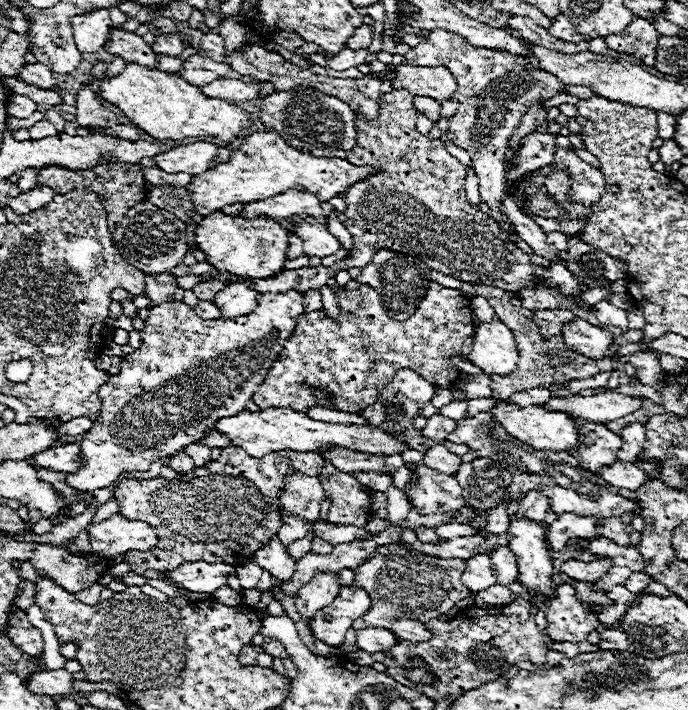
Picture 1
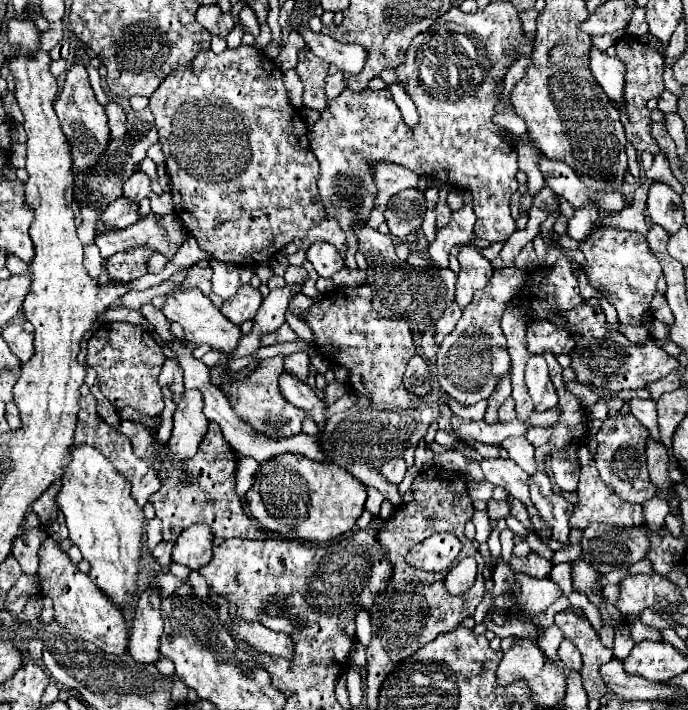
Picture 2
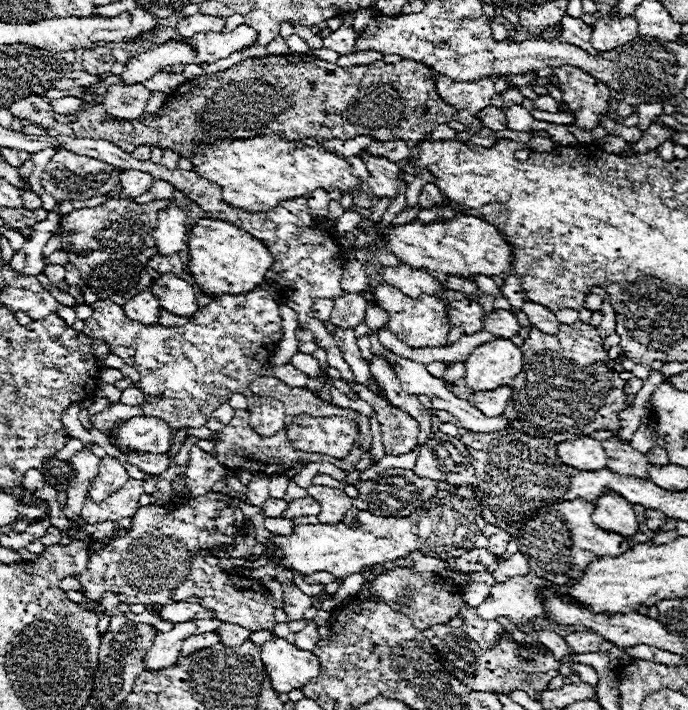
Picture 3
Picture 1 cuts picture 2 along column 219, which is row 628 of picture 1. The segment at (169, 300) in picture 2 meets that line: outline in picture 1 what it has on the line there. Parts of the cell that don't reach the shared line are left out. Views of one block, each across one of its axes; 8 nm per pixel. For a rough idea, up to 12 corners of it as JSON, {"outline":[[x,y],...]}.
{"outline":[[342,586],[326,608],[316,610],[310,632],[338,646],[356,618],[370,608],[370,596]]}

